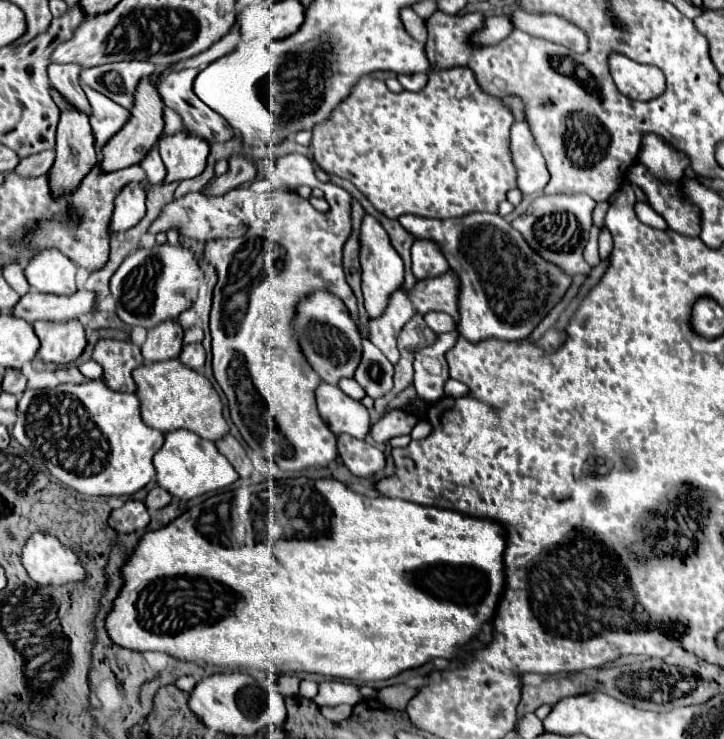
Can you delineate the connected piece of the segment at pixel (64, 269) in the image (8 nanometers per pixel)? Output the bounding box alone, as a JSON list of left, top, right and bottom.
[25,249,75,295]

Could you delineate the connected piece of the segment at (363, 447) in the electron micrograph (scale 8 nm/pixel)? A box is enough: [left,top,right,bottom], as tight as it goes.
[337,435,385,477]

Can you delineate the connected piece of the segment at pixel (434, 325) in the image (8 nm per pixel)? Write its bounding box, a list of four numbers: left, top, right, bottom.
[425,313,455,333]

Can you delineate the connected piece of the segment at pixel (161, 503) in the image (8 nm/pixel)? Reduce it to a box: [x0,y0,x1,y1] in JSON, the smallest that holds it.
[145,487,171,511]

